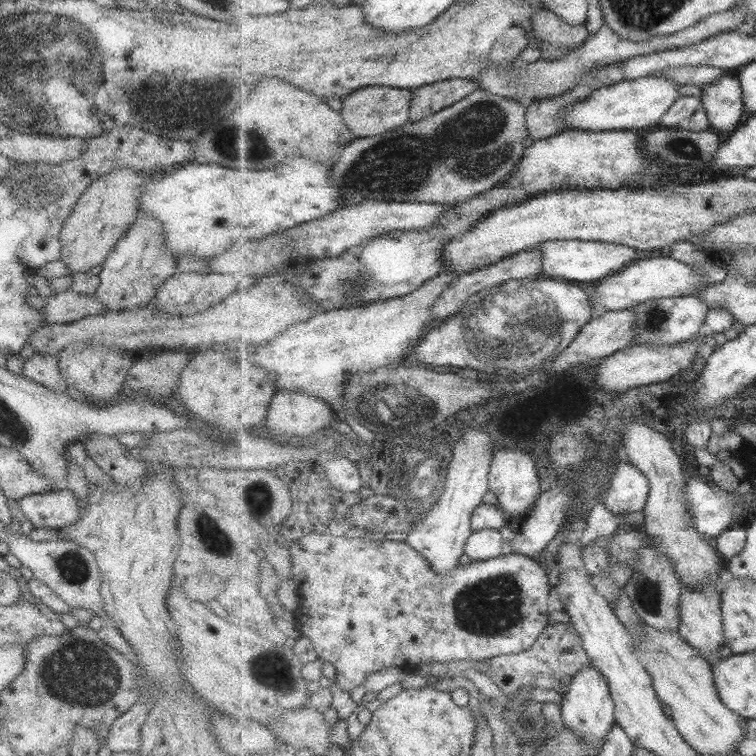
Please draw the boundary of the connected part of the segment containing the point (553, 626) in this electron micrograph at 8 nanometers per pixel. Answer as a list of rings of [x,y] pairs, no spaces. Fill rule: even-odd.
[[[551,623],[529,650],[493,657],[485,660],[490,666],[485,673],[498,688],[508,696],[516,697],[523,687],[553,689],[566,693],[576,674],[592,664],[582,638],[575,625],[569,623]]]

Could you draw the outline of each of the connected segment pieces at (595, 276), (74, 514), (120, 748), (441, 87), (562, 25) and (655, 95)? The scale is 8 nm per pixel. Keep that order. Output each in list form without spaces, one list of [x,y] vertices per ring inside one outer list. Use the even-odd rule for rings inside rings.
[[[555,240],[533,248],[544,254],[544,267],[541,278],[563,278],[563,280],[581,280],[595,282],[605,276],[612,277],[637,260],[637,249],[622,244],[605,241]]]
[[[66,488],[60,491],[47,490],[43,493],[23,495],[18,498],[17,506],[35,528],[59,529],[68,526],[80,517],[81,511],[75,494]]]
[[[133,703],[111,723],[103,746],[112,752],[136,753],[140,748],[140,728],[147,715],[145,703]]]
[[[449,79],[414,89],[410,120],[425,120],[429,115],[449,108],[479,90],[480,84],[469,79]]]
[[[547,9],[536,12],[532,18],[534,36],[562,49],[580,47],[590,36],[585,25],[573,26]]]
[[[651,74],[632,81],[621,81],[597,89],[593,96],[570,106],[562,116],[569,129],[593,132],[608,130],[633,130],[661,124],[664,114],[681,98],[680,84],[667,76]]]

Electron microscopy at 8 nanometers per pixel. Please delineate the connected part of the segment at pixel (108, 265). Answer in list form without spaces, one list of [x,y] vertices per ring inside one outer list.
[[[138,213],[138,217],[125,229],[100,264],[100,283],[94,294],[107,312],[120,312],[151,304],[164,280],[177,271],[175,258],[164,240],[159,222],[151,215]]]

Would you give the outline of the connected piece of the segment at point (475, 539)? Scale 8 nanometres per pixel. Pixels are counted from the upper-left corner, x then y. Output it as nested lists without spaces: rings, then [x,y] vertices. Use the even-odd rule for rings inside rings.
[[[499,529],[475,531],[464,546],[464,553],[471,561],[484,561],[497,558],[507,552],[506,542]]]

